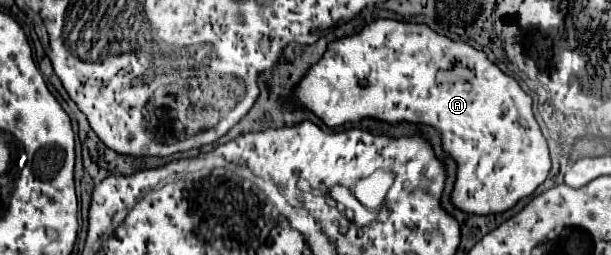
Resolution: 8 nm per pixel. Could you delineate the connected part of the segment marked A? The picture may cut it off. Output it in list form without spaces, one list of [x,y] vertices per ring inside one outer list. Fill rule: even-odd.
[[[376,20],[360,34],[332,42],[324,58],[302,78],[294,100],[304,104],[330,128],[336,128],[344,122],[358,122],[364,116],[372,116],[390,124],[412,122],[440,128],[444,150],[460,164],[452,202],[464,212],[504,212],[518,200],[532,196],[532,192],[546,180],[550,172],[548,146],[538,122],[534,120],[532,98],[512,76],[506,76],[494,62],[490,62],[484,52],[464,42],[452,42],[428,26],[404,24],[398,20]],[[462,68],[466,68],[470,74],[464,74]]]

